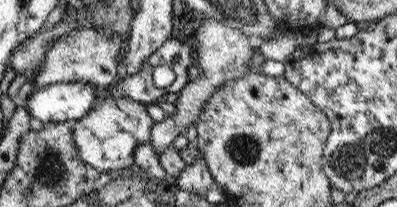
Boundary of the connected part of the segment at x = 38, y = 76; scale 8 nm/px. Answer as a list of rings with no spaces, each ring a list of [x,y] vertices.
[[[81,26],[66,37],[54,41],[53,47],[49,47],[43,55],[43,63],[36,69],[32,77],[34,89],[51,85],[62,81],[63,83],[73,83],[82,81],[90,83],[97,89],[104,89],[106,86],[119,77],[120,51],[126,51],[128,44],[120,40],[118,35],[105,37],[102,33],[95,31],[91,27]]]

